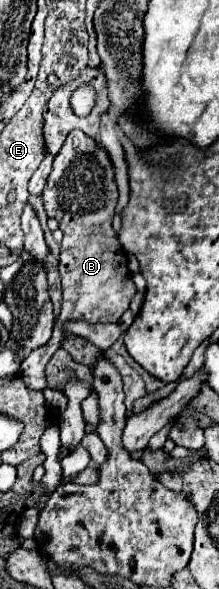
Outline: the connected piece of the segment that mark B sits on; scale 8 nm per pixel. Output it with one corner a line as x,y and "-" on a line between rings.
71,131
53,161
53,171
43,189
47,215
57,219
59,229
63,231
59,259
59,273
63,281
63,307
55,321
51,339
43,347
31,351
29,357
25,357
21,363
21,377
33,389
45,389
43,371
47,361
61,347
61,341
67,335
67,321
117,323
119,317
129,309
129,303
137,293
133,277
127,269
127,255
123,253
111,227
117,199
119,191
109,153
83,131

